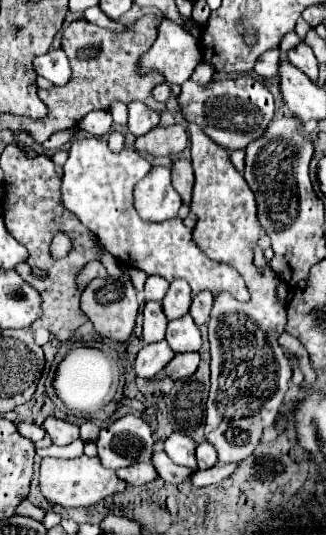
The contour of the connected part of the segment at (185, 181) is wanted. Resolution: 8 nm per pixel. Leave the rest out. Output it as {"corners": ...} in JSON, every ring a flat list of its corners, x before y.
{"corners":[[185,157,177,159,173,163,173,167,171,167,171,179,173,179,173,187,181,195,183,203,189,205,189,201,191,201,191,189,193,189,193,169,191,169,191,161,185,159]]}

